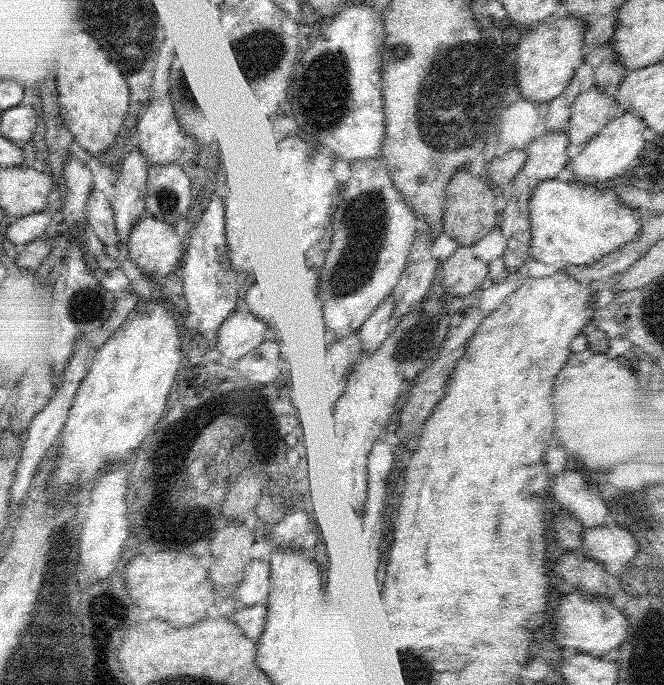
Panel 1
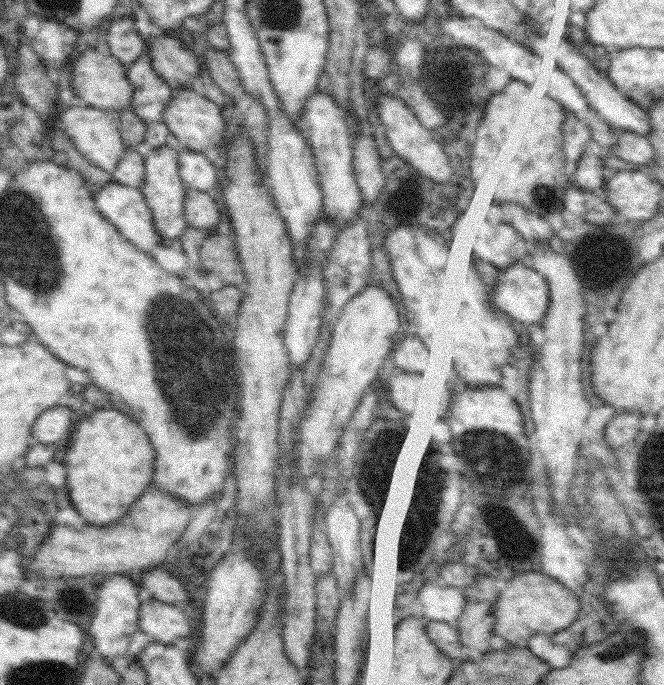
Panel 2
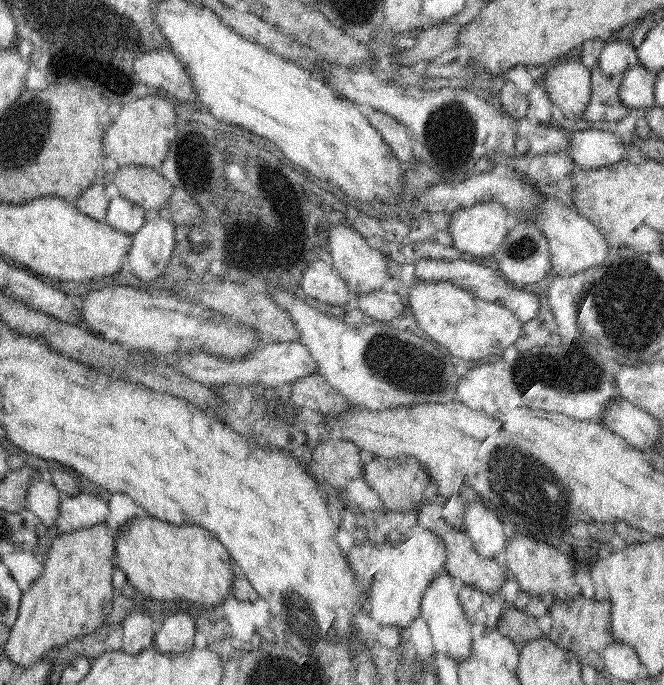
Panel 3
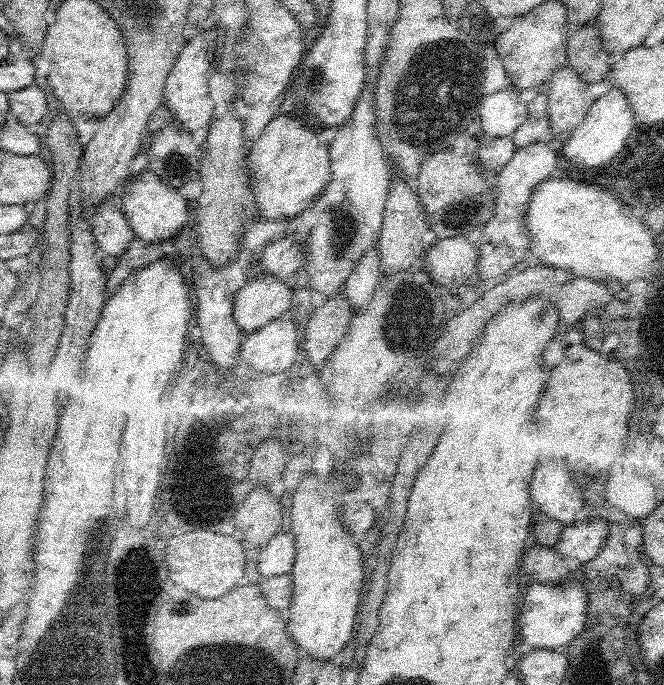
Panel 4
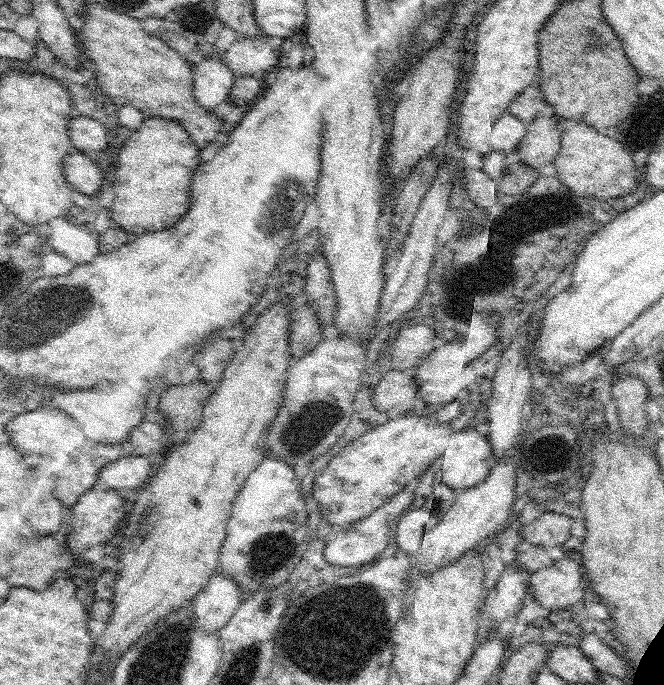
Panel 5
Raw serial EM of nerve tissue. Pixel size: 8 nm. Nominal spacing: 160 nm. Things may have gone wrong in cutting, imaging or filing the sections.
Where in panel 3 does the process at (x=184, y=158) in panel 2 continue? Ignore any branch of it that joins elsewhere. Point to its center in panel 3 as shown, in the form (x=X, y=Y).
(x=485, y=532)

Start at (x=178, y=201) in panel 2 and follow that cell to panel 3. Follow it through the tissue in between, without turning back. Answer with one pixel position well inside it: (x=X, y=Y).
(x=400, y=559)

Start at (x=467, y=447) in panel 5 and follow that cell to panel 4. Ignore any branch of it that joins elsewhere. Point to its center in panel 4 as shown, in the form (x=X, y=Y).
(x=157, y=214)

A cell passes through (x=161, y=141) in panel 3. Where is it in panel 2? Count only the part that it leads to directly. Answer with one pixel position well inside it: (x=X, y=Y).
(x=531, y=603)

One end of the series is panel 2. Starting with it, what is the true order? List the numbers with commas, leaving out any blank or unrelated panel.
2, 5, 3, 1, 4

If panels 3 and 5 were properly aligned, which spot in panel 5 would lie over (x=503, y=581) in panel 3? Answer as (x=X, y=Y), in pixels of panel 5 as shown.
(x=62, y=487)

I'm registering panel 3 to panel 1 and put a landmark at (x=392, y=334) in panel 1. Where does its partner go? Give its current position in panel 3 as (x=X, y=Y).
(x=305, y=390)

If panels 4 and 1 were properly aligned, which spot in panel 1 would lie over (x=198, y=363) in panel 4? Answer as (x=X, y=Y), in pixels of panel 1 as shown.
(x=200, y=368)

